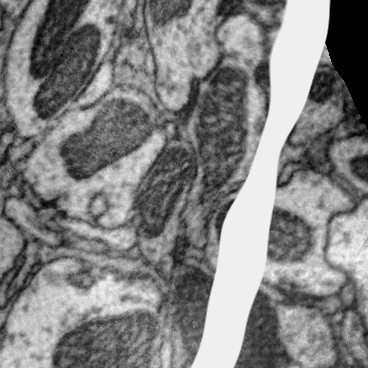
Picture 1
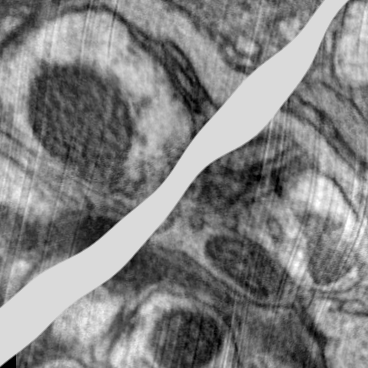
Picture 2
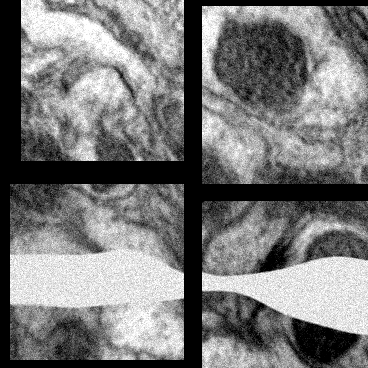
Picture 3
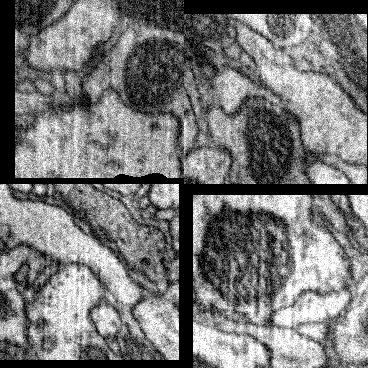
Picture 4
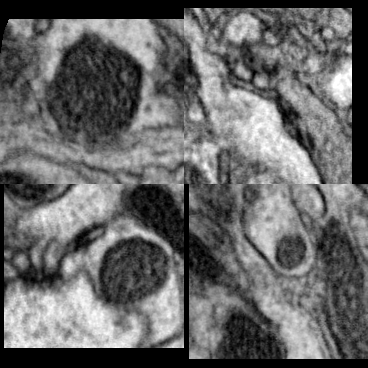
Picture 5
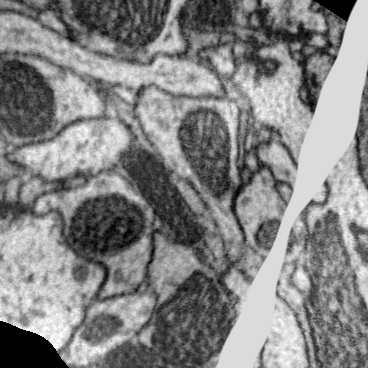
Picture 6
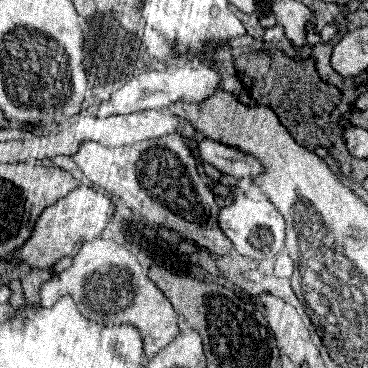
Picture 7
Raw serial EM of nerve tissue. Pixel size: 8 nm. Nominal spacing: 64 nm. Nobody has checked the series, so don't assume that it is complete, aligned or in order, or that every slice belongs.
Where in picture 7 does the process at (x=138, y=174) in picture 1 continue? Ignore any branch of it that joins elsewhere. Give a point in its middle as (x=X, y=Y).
(x=254, y=226)

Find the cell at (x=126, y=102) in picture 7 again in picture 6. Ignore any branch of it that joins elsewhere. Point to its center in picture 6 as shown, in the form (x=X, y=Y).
(x=223, y=61)

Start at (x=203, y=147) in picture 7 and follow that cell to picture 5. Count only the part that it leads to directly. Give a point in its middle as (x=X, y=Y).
(x=306, y=195)

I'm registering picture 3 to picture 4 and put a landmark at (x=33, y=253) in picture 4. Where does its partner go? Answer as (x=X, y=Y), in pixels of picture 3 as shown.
(x=62, y=59)

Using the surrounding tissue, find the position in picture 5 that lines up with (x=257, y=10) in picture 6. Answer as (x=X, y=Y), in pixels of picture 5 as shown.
(x=218, y=56)

